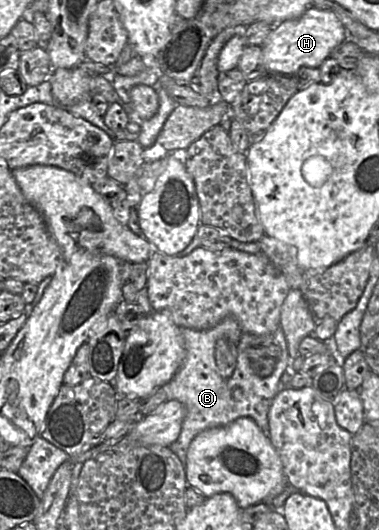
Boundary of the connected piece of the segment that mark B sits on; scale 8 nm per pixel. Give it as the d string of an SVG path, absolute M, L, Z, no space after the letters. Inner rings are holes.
M227 316L221 320L216 326L206 330L195 330L191 328L181 328L186 356L184 362L174 377L163 386L168 400L178 400L186 407L186 416L182 424L179 437L170 445L170 449L185 465L187 451L192 440L200 432L227 425L240 417L252 418L263 433L269 437L268 413L273 398L279 392L279 380L282 373L285 371L289 362L289 354L286 338L282 328L278 328L273 335L255 335L242 332L239 322L233 316ZM219 338L226 338L237 344L237 362L235 370L230 378L223 378L219 373L215 363L215 344ZM266 344L275 344L281 349L281 354L276 360L276 365L273 372L267 377L258 376L251 365L251 360L246 355L246 350L253 346L263 346Z

